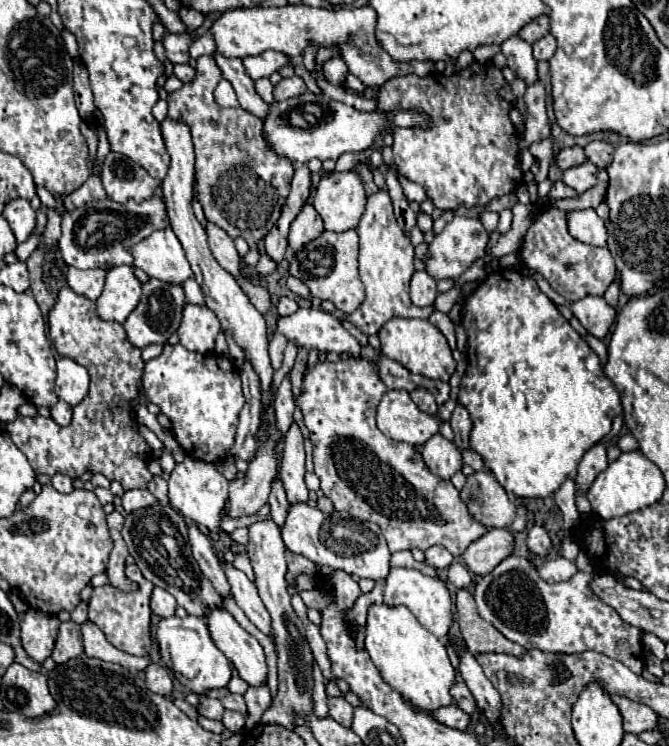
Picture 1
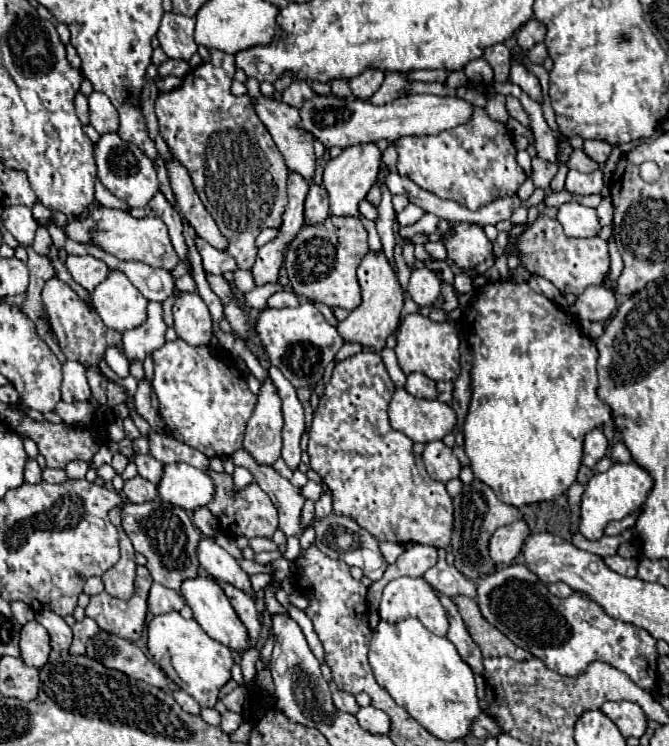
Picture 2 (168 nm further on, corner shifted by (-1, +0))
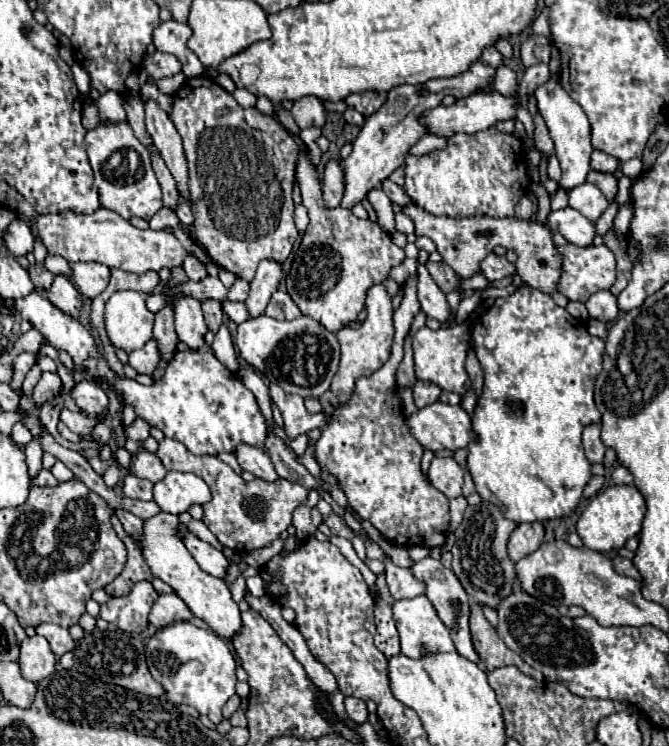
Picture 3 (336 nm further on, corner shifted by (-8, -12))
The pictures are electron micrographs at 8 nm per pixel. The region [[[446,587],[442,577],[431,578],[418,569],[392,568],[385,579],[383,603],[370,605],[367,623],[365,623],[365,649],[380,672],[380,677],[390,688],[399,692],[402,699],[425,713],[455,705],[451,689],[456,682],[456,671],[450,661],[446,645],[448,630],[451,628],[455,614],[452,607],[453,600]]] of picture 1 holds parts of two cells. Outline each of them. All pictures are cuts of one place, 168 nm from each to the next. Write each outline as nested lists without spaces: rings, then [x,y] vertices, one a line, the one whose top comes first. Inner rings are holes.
[[[392,568],[385,579],[383,603],[391,607],[406,606],[430,634],[438,637],[438,640],[446,642],[448,630],[450,630],[455,617],[452,607],[453,600],[446,587],[442,577],[431,578],[428,575],[425,576],[423,572],[419,572],[418,569]]]
[[[385,603],[370,605],[367,612],[367,623],[364,645],[372,662],[376,665],[380,677],[390,688],[401,694],[401,698],[417,706],[419,711],[432,713],[438,708],[455,705],[455,698],[452,697],[451,689],[456,682],[456,671],[450,661],[445,641],[438,640],[438,637],[430,634],[409,608],[406,606],[388,606]]]

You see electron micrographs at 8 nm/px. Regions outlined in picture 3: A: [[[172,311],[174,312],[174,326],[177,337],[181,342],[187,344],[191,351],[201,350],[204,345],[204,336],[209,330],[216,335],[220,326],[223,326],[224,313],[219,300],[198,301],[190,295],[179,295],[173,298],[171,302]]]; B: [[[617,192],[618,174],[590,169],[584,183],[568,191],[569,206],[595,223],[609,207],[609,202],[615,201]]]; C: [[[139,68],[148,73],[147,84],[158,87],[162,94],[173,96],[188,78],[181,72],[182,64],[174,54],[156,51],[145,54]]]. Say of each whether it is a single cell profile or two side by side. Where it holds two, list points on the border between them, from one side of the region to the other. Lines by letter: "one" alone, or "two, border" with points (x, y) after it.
A: two, border (201, 302), (200, 307), (208, 330)
B: two, border (584, 181), (593, 183), (609, 201)
C: two, border (180, 72), (178, 71), (172, 76), (169, 75), (161, 78), (149, 77)

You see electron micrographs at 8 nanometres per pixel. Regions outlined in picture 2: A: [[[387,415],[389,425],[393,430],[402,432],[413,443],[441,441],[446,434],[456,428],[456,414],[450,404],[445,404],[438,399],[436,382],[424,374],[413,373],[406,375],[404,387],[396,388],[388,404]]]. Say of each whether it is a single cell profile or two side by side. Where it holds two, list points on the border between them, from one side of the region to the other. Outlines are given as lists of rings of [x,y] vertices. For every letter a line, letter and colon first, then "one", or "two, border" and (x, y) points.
A: two, border (403, 387), (416, 397), (437, 399)

